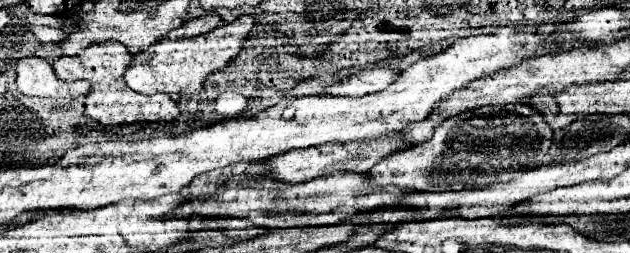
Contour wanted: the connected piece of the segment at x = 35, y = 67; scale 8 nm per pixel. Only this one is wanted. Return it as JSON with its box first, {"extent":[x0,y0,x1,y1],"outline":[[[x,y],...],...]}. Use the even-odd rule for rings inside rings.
{"extent":[16,58,90,98],"outline":[[[22,58],[16,66],[16,84],[22,94],[40,98],[84,98],[90,92],[86,80],[62,82],[56,78],[52,66],[44,58]]]}

